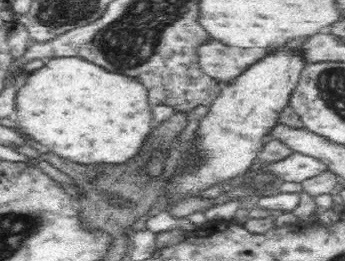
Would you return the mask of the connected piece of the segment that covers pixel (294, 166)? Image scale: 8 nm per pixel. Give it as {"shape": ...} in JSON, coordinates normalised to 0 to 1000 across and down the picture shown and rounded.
{"shape":[[[852,582],[841,602],[817,609],[817,617],[794,617],[794,625],[762,625],[751,632],[754,648],[765,648],[777,667],[788,663],[803,686],[817,693],[855,693],[872,701],[881,690],[930,670],[948,644],[939,625],[901,598]]]}

